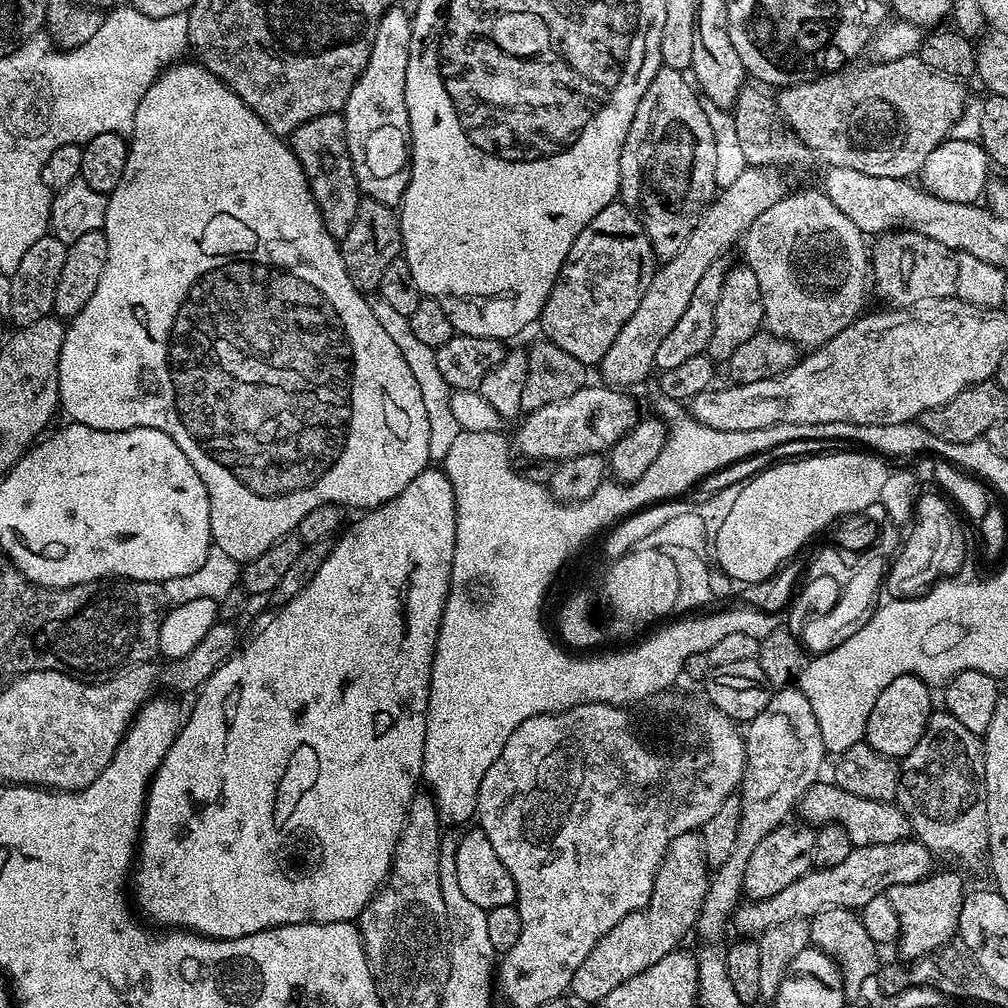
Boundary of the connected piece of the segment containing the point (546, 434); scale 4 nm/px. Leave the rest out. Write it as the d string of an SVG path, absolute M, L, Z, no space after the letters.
M585 386L578 390L578 394L562 398L562 402L550 402L550 406L542 406L542 410L527 413L519 421L521 424L516 440L514 436L515 447L517 444L526 455L536 460L551 462L569 460L591 452L604 454L611 450L637 424L636 404L628 397L627 391L611 386L592 387Z

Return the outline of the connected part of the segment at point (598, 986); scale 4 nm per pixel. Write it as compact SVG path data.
M699 831L678 834L674 842L666 850L662 862L658 866L658 874L654 878L654 890L646 902L638 910L626 914L610 934L606 934L586 954L582 966L574 970L571 995L585 1000L588 1004L599 1005L610 994L610 990L622 986L634 974L642 974L646 966L654 966L666 954L677 951L687 932L696 927L696 919L702 910L702 902L706 902L706 892L710 879L710 865L704 856L704 841Z

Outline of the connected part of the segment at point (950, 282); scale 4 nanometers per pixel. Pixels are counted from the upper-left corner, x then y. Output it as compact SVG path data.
M898 230L881 235L870 252L874 288L893 309L913 308L927 300L945 300L955 295L958 280L957 255L924 234Z

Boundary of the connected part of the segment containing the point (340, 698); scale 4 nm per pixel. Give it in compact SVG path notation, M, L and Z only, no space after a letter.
M429 466L429 467L427 467L427 468L425 468L425 470L424 470L424 472L423 472L423 473L422 473L422 474L418 474L418 478L414 478L414 482L410 482L410 486L406 486L406 490L402 490L402 494L398 494L398 495L397 495L397 496L396 496L396 497L395 497L395 498L394 498L394 499L392 499L392 500L391 500L391 501L390 501L390 502L386 502L386 503L385 503L385 504L379 504L379 505L378 505L378 506L377 506L377 508L373 508L373 509L371 509L371 510L368 510L368 511L365 511L365 512L364 512L364 513L363 513L363 515L361 515L361 516L364 516L364 517L362 517L362 518L361 518L361 520L356 520L356 521L354 521L354 522L353 522L353 524L352 524L352 521L351 521L351 523L349 523L349 524L348 524L348 525L347 525L347 527L345 527L345 528L344 528L344 529L343 529L343 531L341 531L341 532L340 532L340 533L339 533L339 536L338 536L338 539L337 539L337 540L336 540L336 541L335 541L335 543L333 543L333 545L332 545L332 553L331 553L331 554L330 554L330 555L329 555L329 556L328 556L328 557L327 557L327 558L326 558L326 562L322 562L322 566L321 566L321 568L319 568L319 570L318 570L318 574L314 574L314 578L313 578L313 580L312 580L312 581L311 581L311 582L310 582L310 586L306 586L306 587L305 587L305 588L304 588L304 589L302 589L302 591L301 591L301 592L300 592L300 593L299 593L299 594L297 594L297 595L296 595L296 597L294 597L294 599L293 599L293 600L289 600L289 601L287 601L287 603L285 603L285 604L284 604L284 605L283 605L283 607L281 607L281 608L284 608L284 609L282 609L282 610L281 610L281 612L280 612L280 613L278 613L278 614L277 614L277 616L276 616L276 617L274 617L274 618L273 618L273 620L272 620L272 621L270 621L270 622L269 622L269 624L268 624L268 625L266 625L266 626L265 626L265 628L264 628L264 629L262 629L262 630L261 630L261 632L260 632L260 633L258 633L258 634L257 634L257 636L256 636L256 637L254 637L254 638L253 638L253 640L252 640L252 641L250 641L250 642L249 642L249 644L248 644L248 645L246 645L246 644L247 644L247 643L245 643L245 644L244 644L244 645L243 645L243 647L241 647L241 648L240 648L240 649L239 649L239 650L237 650L237 651L236 651L236 653L235 653L235 654L234 654L234 655L233 655L233 656L231 656L231 657L230 657L230 659L228 659L228 661L227 661L227 662L225 662L225 663L224 663L224 664L223 664L223 665L222 665L222 666L218 666L218 670L214 670L214 674L210 674L210 678L209 678L209 679L208 679L208 680L207 680L207 682L205 682L205 683L204 683L204 687L203 687L203 688L201 688L201 689L199 689L199 692L198 692L198 695L197 695L197 696L200 696L200 697L198 697L198 698L197 698L197 700L196 700L196 705L194 705L194 706L193 706L193 708L192 708L192 713L190 713L190 714L189 714L189 716L188 716L188 713L187 713L187 716L186 716L186 719L185 719L185 720L184 720L184 721L183 721L183 723L181 723L181 726L180 726L180 730L179 730L179 732L177 732L177 733L176 733L176 737L175 737L175 738L174 738L174 742L173 742L173 743L172 743L172 745L171 745L171 746L170 746L170 750L169 750L169 751L168 751L168 753L167 753L167 754L166 754L166 758L165 758L165 759L164 759L164 760L163 760L163 762L162 762L162 763L160 763L160 769L158 769L158 770L157 770L157 771L156 771L156 772L155 772L155 774L154 774L154 775L152 775L152 783L151 783L151 784L149 784L149 785L148 785L148 794L147 794L147 797L146 797L146 799L145 799L145 802L144 802L144 820L143 820L143 822L142 822L142 823L140 823L140 839L139 839L139 841L138 841L138 851L137 851L137 853L136 853L136 855L135 855L135 857L134 857L134 888L135 888L135 884L136 884L136 896L135 896L135 892L134 892L134 900L135 900L135 903L136 903L136 900L137 900L137 902L138 902L138 903L140 903L140 908L141 908L141 910L142 910L142 911L144 911L144 912L145 912L145 914L146 914L146 915L148 915L148 916L149 916L149 918L150 918L150 919L152 919L152 920L153 920L153 922L152 922L152 921L151 921L151 923L152 923L152 924L153 924L153 925L156 925L156 924L160 924L160 925L156 925L156 926L167 926L167 927L168 927L168 928L169 928L169 929L172 929L172 930L191 930L191 931L194 931L194 932L197 932L197 934L198 934L198 935L199 935L199 936L210 936L210 937L212 937L212 939L213 939L213 940L229 940L229 939L230 939L230 938L242 938L242 937L243 937L243 936L249 936L249 935L250 935L250 934L258 934L258 933L259 933L259 932L261 932L261 931L262 931L262 930L270 930L270 929L271 929L271 928L281 928L281 927L282 927L282 926L286 926L286 925L287 925L287 924L329 924L329 923L330 923L330 922L352 922L352 921L355 921L355 920L356 920L356 919L357 919L357 917L359 917L359 915L360 915L360 911L361 911L361 910L362 910L362 909L363 909L363 908L365 908L365 907L366 907L366 906L367 906L367 904L369 904L369 902L370 902L370 901L372 901L372 898L373 898L373 896L375 896L375 895L376 895L376 893L377 893L377 892L379 892L379 891L380 891L380 889L381 889L381 888L383 888L383 887L384 887L384 885L385 885L385 883L386 883L386 881L387 881L387 878L388 878L388 871L389 871L389 870L391 870L391 868L392 868L392 859L393 859L393 858L394 858L394 850L395 850L395 849L396 849L396 843L397 843L397 842L398 842L398 838L399 838L399 837L400 837L400 835L401 835L401 834L402 834L402 830L403 830L403 829L404 829L404 823L405 823L405 822L406 822L406 818L407 818L407 817L408 817L408 811L409 811L409 810L410 810L410 806L411 806L411 805L412 805L412 799L413 799L413 798L415 798L415 796L417 796L417 795L418 795L418 788L416 788L416 783L417 783L417 784L418 784L418 785L419 785L419 784L420 784L420 783L421 783L421 780L422 780L422 773L423 773L423 770L424 770L424 743L425 743L425 742L426 742L426 722L425 722L425 721L424 721L424 716L425 716L425 715L426 715L426 713L427 713L427 712L428 712L428 695L429 695L429 694L430 694L430 678L431 678L431 677L432 677L432 663L433 663L433 662L434 662L434 654L435 654L435 653L436 653L436 643L437 643L437 642L438 642L438 630L439 630L439 629L440 629L440 623L441 623L441 622L442 622L442 614L443 614L443 613L444 613L444 607L445 607L445 606L446 606L446 598L447 598L447 597L448 597L448 587L449 587L449 586L450 586L450 574L451 574L451 573L452 573L452 563L453 563L453 562L454 562L454 542L455 542L455 541L456 541L456 503L455 503L455 502L454 502L454 494L453 494L453 493L452 493L452 483L451 483L451 482L449 482L449 480L448 480L448 476L447 476L447 475L446 475L446 473L445 473L445 472L444 472L444 471L443 471L443 470L441 470L441 469L440 469L440 468L439 468L439 467L436 467L436 466Z

